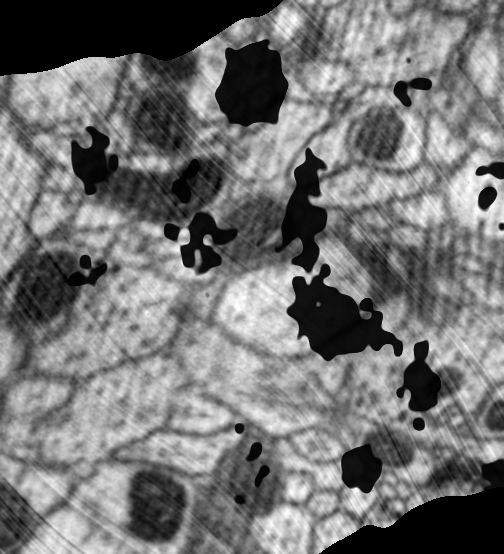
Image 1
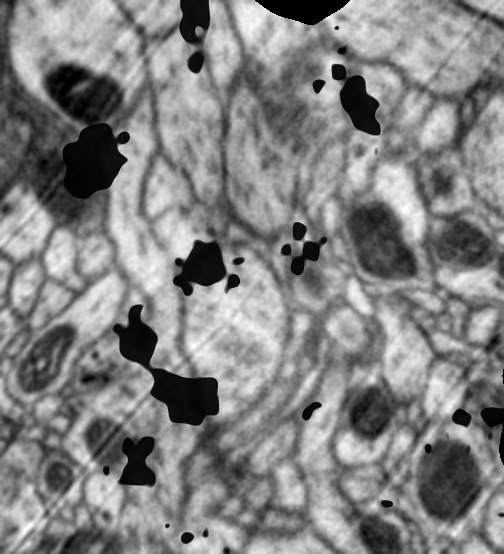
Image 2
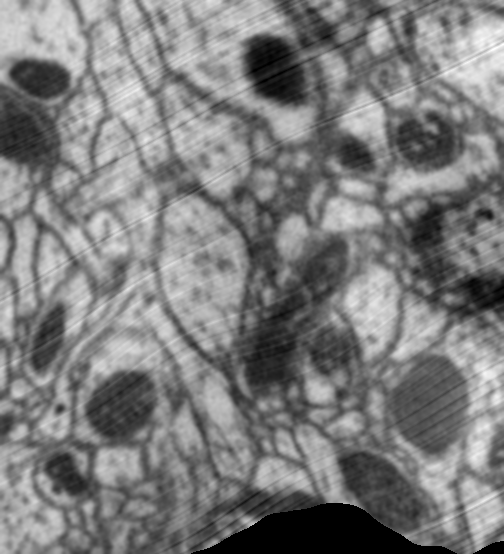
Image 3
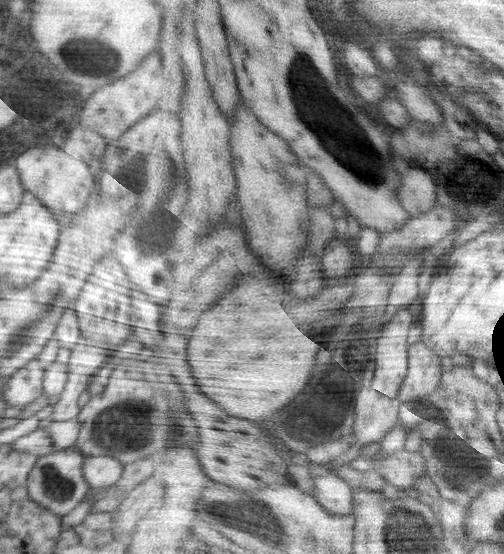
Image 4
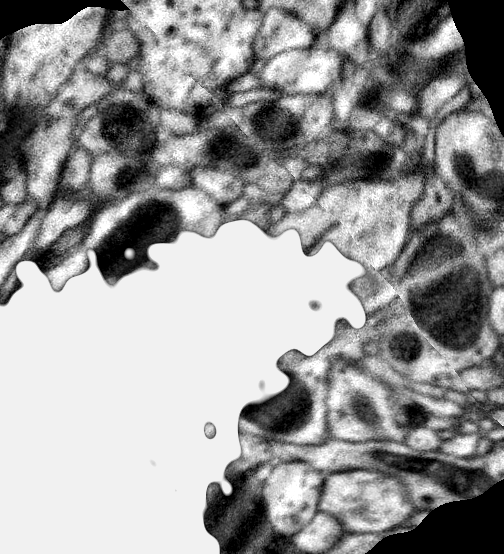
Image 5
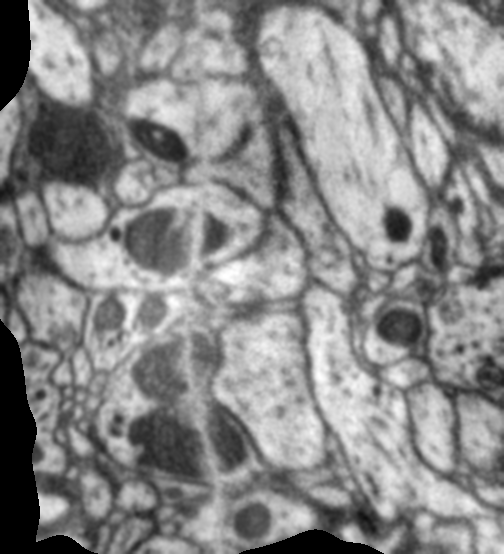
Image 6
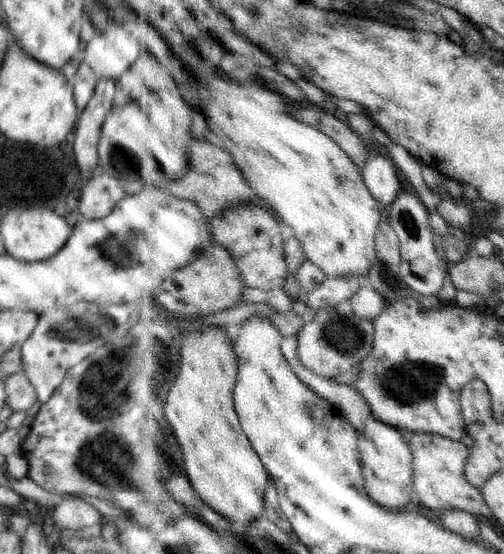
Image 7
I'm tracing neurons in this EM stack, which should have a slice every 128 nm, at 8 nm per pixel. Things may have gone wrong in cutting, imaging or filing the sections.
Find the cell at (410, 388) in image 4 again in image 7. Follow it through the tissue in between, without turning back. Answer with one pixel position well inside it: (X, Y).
(441, 462)

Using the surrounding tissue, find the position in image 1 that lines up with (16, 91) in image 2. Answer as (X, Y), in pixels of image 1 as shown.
(183, 551)

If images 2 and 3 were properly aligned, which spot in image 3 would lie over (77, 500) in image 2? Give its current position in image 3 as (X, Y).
(89, 477)

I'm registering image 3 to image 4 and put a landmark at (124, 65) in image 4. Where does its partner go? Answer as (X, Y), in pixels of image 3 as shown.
(79, 92)

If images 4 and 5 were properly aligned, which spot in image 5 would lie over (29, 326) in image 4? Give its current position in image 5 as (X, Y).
(432, 477)

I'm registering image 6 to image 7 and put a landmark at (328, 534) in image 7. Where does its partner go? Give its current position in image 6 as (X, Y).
(393, 502)

